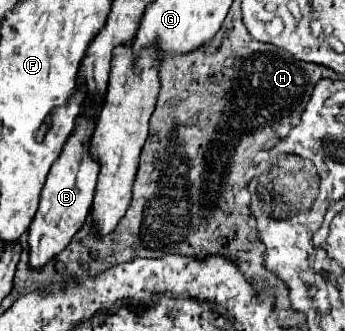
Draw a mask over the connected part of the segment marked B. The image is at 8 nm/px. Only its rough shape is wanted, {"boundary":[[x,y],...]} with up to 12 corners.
{"boundary":[[84,114],[48,174],[28,230],[42,268],[82,228],[98,164]]}

